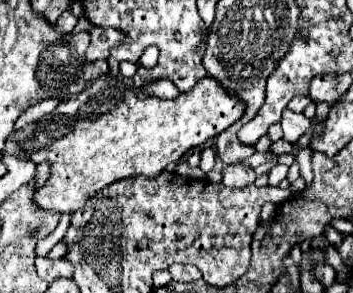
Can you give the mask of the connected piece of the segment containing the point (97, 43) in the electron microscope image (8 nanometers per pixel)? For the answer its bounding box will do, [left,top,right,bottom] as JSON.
[87,28,125,60]

